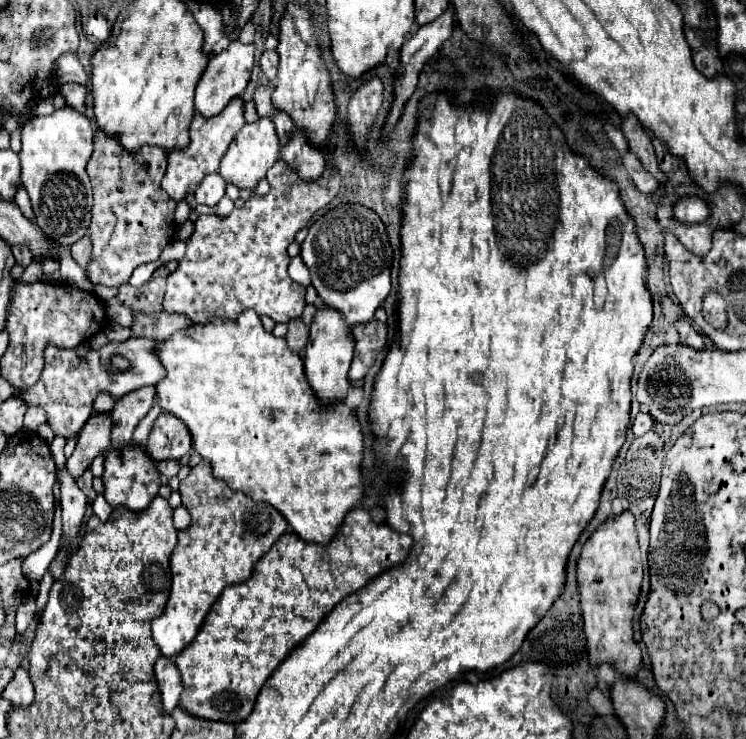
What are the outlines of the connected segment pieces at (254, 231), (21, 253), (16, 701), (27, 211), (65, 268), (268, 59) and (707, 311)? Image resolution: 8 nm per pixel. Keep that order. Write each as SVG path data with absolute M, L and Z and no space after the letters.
M276 161L266 179L270 183L268 195L248 199L242 209L234 209L228 217L200 215L194 221L194 233L186 241L186 255L178 269L168 275L164 311L182 313L194 323L204 323L208 317L236 319L244 309L268 315L274 323L288 323L302 315L306 289L288 277L290 257L286 247L300 229L308 227L314 213L336 197L340 175L338 169L326 169L324 177L306 183L284 161Z
M12 245L12 255L16 259L18 265L22 267L28 267L32 263L32 253L28 247L22 247L22 245Z
M18 667L14 671L14 679L4 689L4 699L12 701L12 705L16 705L16 707L30 705L30 701L34 699L34 685L24 667Z
M22 185L18 187L18 193L16 193L16 199L14 199L14 201L16 201L16 205L20 207L20 211L34 221L34 213L32 213L32 207L30 207L30 199L28 199L28 193L24 191Z
M64 245L58 247L58 261L60 261L60 273L62 273L64 283L74 285L78 289L86 289L88 293L96 295L96 289L94 289L94 285L90 285L90 281L86 277L86 271L80 269L80 265L72 259L68 247L64 247Z
M264 51L260 55L260 69L268 75L270 71L274 73L276 71L276 65L278 65L278 53L276 51Z
M716 291L706 293L706 297L702 299L702 315L716 329L726 327L726 301L722 301L720 293L716 293Z

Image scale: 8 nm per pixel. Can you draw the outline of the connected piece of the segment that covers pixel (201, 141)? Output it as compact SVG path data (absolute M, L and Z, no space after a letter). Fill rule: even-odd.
M242 98L230 101L230 105L226 105L218 117L204 119L200 113L196 113L192 119L192 125L188 129L190 145L182 151L176 149L176 151L168 153L168 169L166 169L166 175L162 177L162 189L170 197L174 197L174 201L178 201L178 203L184 201L184 197L198 187L198 181L202 181L202 177L218 171L222 155L226 153L230 141L236 137L236 133L242 127L244 127L244 101Z

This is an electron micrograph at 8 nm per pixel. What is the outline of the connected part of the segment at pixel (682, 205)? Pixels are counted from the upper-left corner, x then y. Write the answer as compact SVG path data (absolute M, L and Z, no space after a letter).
M682 197L672 209L672 219L678 223L704 223L710 217L710 207L700 197Z

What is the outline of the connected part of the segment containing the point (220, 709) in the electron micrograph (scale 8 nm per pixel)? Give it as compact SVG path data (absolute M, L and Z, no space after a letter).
M352 509L342 525L338 527L338 535L328 545L318 545L300 539L296 533L284 533L254 565L254 575L250 581L242 585L232 585L222 591L222 597L212 605L198 637L182 653L176 657L176 665L184 679L184 693L180 697L180 705L194 717L208 721L224 721L224 723L240 723L244 721L256 703L256 695L270 677L270 673L286 659L286 655L298 647L316 627L318 623L350 593L362 589L370 579L388 567L402 563L412 547L412 537L404 533L396 533L384 523L374 523L370 513L364 509Z

